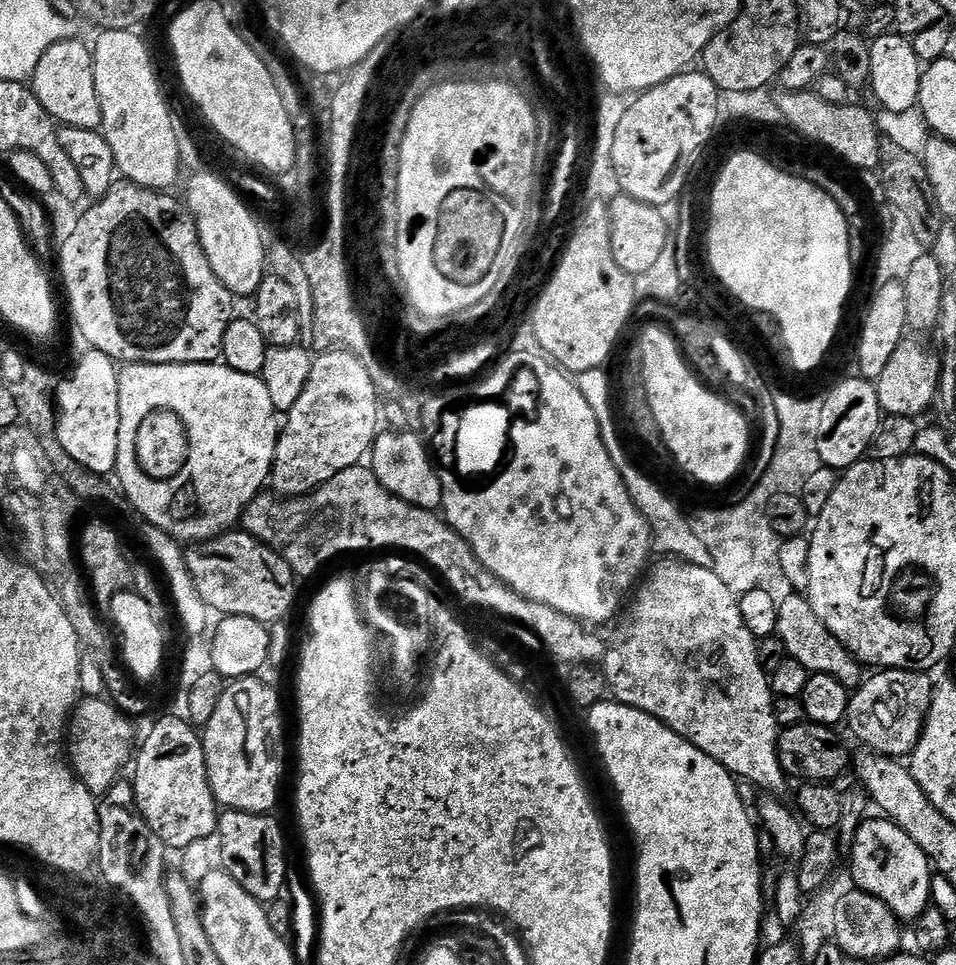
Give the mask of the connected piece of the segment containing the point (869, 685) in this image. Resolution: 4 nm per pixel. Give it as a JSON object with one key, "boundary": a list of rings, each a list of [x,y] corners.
{"boundary":[[[883,669],[872,675],[851,695],[846,725],[869,751],[899,760],[909,757],[924,730],[932,705],[934,680],[929,673],[908,669]]]}

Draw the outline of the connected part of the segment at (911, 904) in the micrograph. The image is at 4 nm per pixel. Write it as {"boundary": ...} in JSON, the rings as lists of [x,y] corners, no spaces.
{"boundary":[[[865,819],[857,830],[850,855],[852,884],[884,902],[899,921],[915,922],[932,904],[933,864],[910,834],[892,820],[880,819]]]}

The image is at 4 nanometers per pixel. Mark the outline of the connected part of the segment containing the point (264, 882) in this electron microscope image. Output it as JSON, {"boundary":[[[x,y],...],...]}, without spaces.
{"boundary":[[[224,810],[219,813],[218,816],[218,837],[220,836],[220,856],[224,859],[223,867],[226,871],[242,885],[246,894],[252,895],[256,900],[261,902],[271,902],[273,900],[281,899],[282,893],[280,892],[284,888],[284,879],[288,876],[288,856],[284,853],[284,832],[280,829],[280,824],[275,820],[275,815],[261,814],[258,812],[234,812],[231,810]]]}

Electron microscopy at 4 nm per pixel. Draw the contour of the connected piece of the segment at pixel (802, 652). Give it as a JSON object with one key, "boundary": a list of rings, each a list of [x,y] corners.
{"boundary":[[[788,594],[785,600],[781,599],[778,604],[778,622],[776,623],[776,636],[783,642],[784,651],[789,657],[802,666],[806,666],[809,673],[821,672],[832,676],[843,687],[852,690],[861,683],[862,665],[830,630],[814,614],[814,610],[808,605],[807,599],[800,594]]]}

